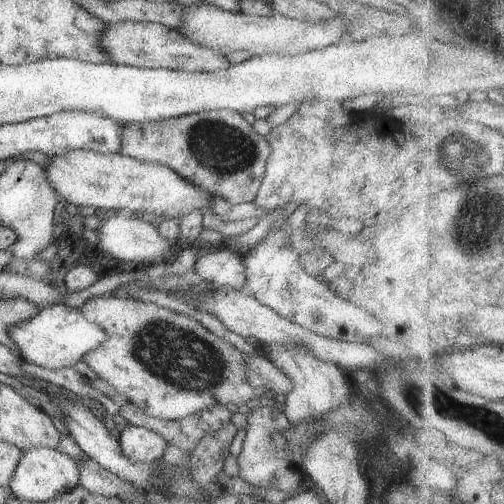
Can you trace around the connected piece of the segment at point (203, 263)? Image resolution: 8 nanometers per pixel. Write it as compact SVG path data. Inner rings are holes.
M217 246L196 259L196 276L218 287L241 289L246 284L246 267L243 256L234 250L220 250Z

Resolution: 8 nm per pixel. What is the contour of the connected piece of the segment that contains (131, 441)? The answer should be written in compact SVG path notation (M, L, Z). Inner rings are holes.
M127 423L119 437L119 450L133 463L158 462L167 445L162 435L130 423Z

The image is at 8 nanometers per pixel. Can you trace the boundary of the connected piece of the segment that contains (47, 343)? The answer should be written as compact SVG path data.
M55 302L40 308L31 319L9 326L9 337L18 347L23 362L57 370L74 368L82 356L105 342L107 334L95 321L89 321L79 308Z

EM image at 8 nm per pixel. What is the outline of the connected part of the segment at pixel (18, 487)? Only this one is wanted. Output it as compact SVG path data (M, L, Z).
M32 447L22 453L22 458L12 473L9 487L17 499L45 503L57 494L69 491L79 484L79 468L73 458L50 447Z

